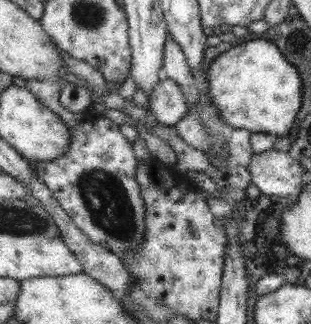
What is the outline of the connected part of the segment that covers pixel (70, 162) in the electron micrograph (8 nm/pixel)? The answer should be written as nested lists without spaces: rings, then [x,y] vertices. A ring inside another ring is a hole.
[[[105,116],[89,118],[83,121],[81,126],[69,129],[71,129],[69,150],[61,158],[36,162],[37,176],[51,190],[53,198],[71,217],[75,226],[88,236],[90,242],[113,251],[117,256],[135,254],[137,248],[145,243],[147,225],[145,225],[145,201],[141,197],[141,185],[135,179],[138,160],[133,154],[132,142],[121,133],[119,124]]]

